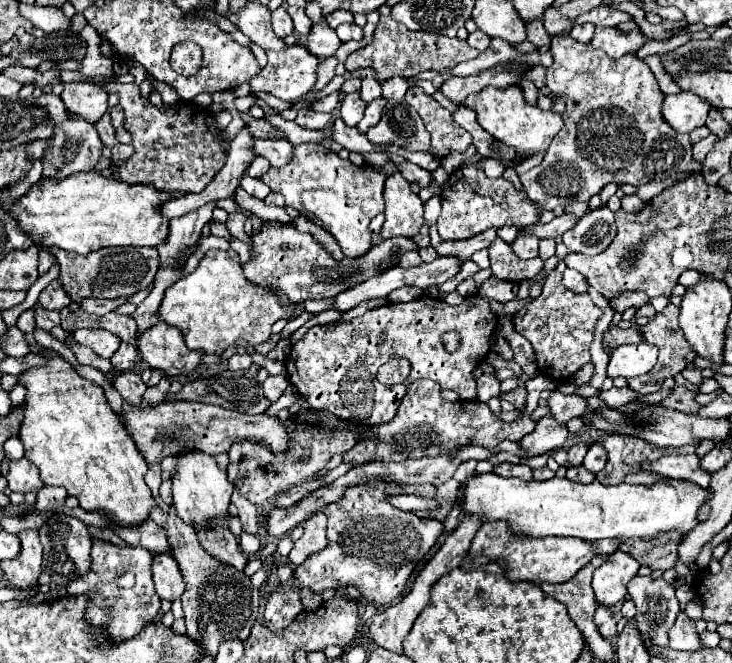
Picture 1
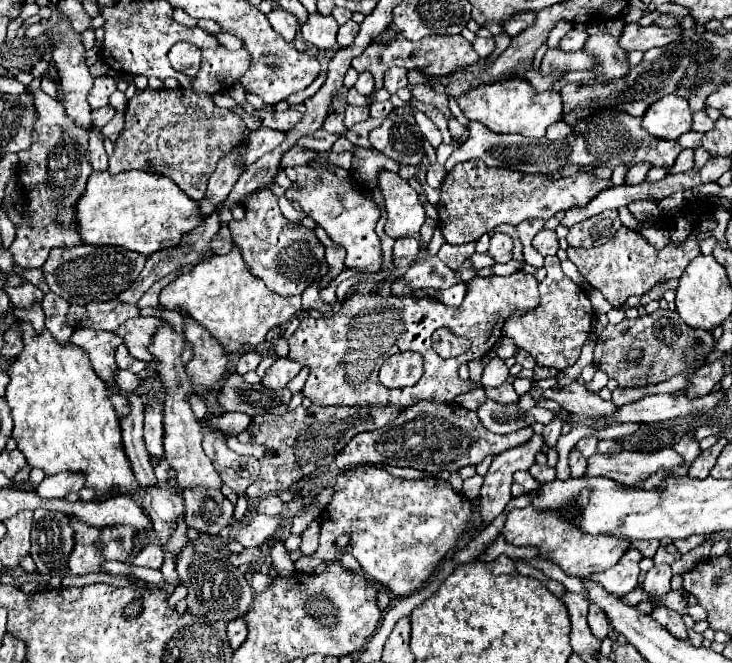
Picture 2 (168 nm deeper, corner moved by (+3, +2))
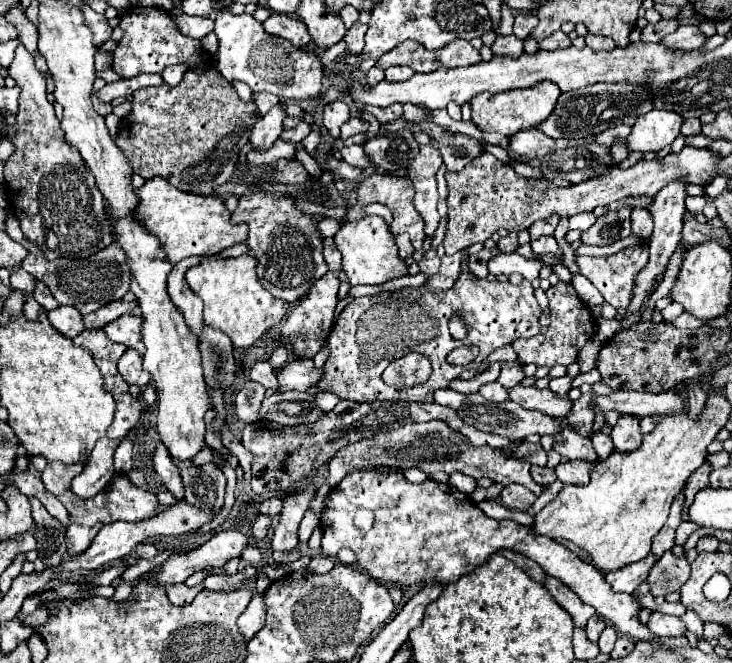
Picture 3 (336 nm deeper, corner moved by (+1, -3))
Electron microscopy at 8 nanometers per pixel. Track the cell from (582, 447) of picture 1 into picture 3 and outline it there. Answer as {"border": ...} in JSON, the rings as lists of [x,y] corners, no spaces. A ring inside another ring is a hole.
{"border":[[[593,434],[591,442],[593,442],[593,448],[595,448],[599,460],[609,458],[609,454],[613,452],[613,442],[611,442],[609,434]]]}

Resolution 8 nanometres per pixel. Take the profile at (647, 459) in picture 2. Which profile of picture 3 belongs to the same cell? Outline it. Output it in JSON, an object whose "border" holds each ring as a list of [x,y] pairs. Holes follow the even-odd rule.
{"border":[[[567,460],[561,462],[555,472],[557,478],[565,484],[577,484],[577,486],[585,486],[589,482],[589,474],[593,470],[593,464],[597,462],[581,462],[581,460]]]}

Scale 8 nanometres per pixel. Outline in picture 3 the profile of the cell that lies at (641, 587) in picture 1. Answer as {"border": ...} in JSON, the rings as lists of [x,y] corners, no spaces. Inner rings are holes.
{"border":[[[665,552],[661,560],[655,562],[655,566],[649,572],[649,588],[651,594],[669,594],[677,592],[689,578],[689,564],[683,558],[673,556],[671,552]]]}

